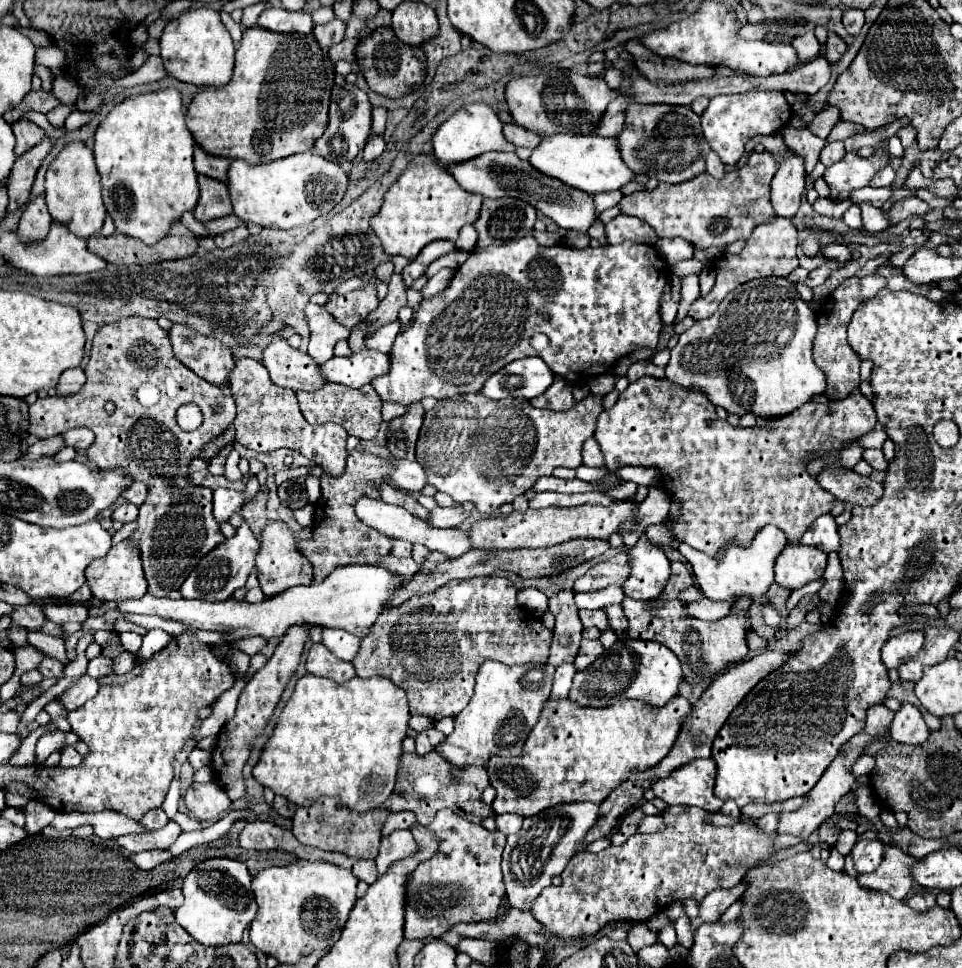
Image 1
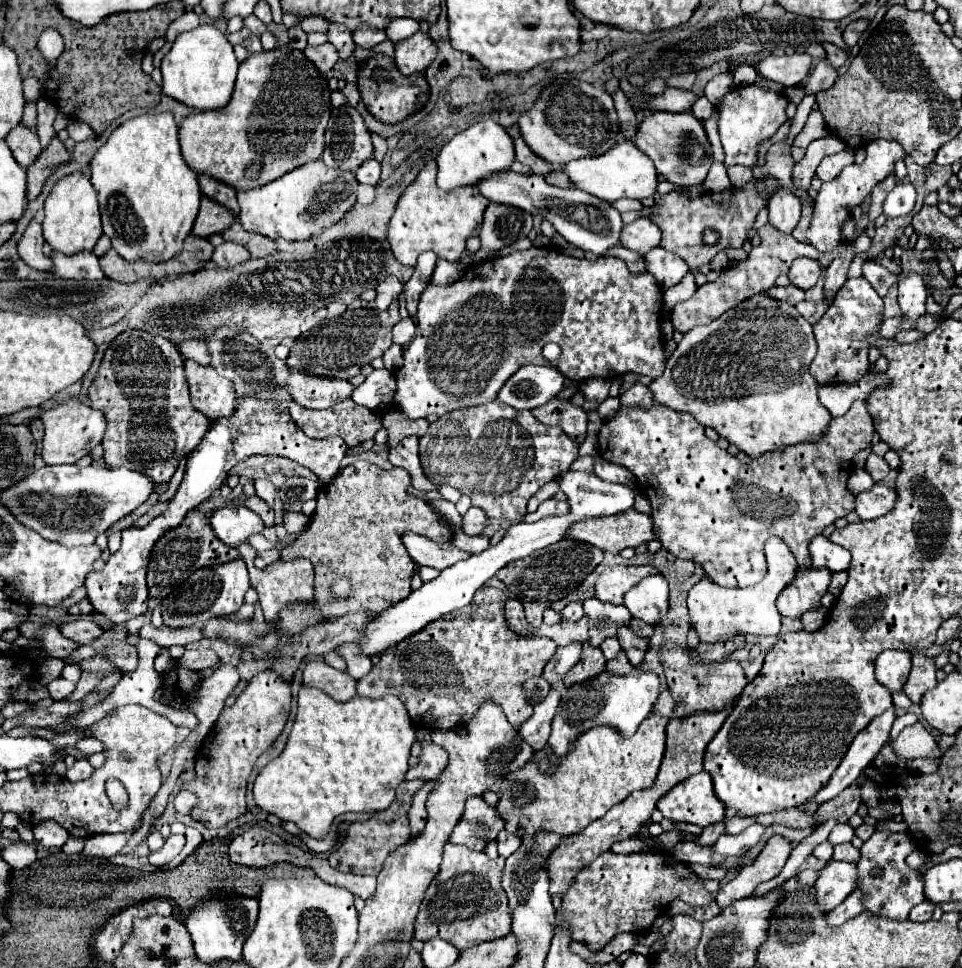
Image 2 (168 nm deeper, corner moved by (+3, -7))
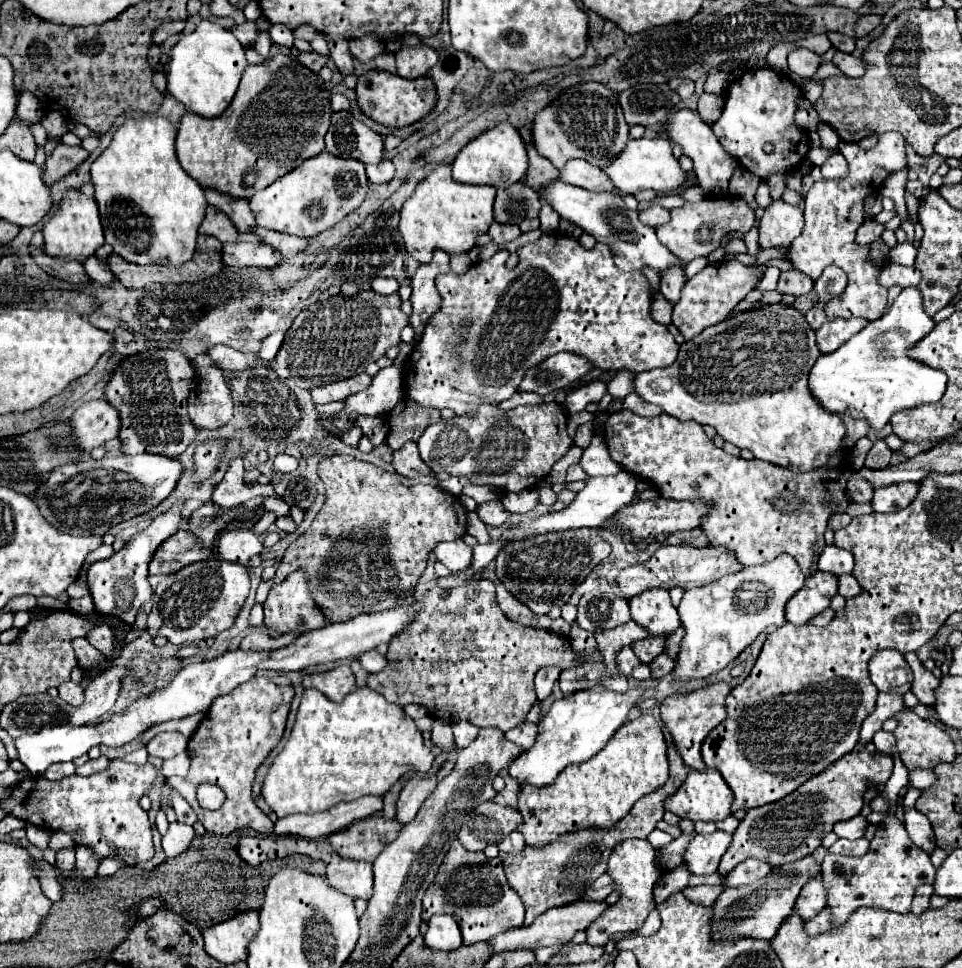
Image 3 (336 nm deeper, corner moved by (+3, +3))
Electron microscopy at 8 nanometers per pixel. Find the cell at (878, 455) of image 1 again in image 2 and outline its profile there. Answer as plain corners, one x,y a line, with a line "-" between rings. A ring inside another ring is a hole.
870,454
870,456
868,456
868,460
866,460
866,470
868,470
870,476
874,478
874,482
884,480
884,478
888,476
888,472
890,472
888,464
884,462
884,458
880,458
880,456
876,456
876,454

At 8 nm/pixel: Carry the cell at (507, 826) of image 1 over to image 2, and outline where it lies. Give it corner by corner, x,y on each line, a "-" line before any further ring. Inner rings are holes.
504,830
504,832
500,832
500,836
496,838
496,842
498,842
498,854
504,856
504,858
508,858
520,846
520,836

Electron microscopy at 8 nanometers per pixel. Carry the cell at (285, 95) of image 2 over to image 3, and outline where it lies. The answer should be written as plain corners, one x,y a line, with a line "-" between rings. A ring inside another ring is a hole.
278,54
264,64
246,68
238,92
222,116
202,118
190,112
182,116
176,138
178,162
194,180
200,182
202,188
212,188
234,198
252,198
258,190
270,186
274,180
324,150
324,136
330,126
330,116
330,90
322,78
304,68
292,56

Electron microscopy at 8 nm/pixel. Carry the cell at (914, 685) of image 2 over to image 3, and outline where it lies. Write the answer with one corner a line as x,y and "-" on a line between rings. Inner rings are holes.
914,652
904,654
904,658
906,658
906,662
910,664
910,668
912,668
912,672
914,672
914,682
912,682
912,692
914,692
914,696
916,696
922,704
934,706
934,702
936,702
934,690
936,690
936,686
940,684
940,680
938,680
930,670
924,668
924,664
918,660
918,656
916,656

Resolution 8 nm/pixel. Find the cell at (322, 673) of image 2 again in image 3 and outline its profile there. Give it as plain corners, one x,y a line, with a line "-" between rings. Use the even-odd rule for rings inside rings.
344,664
322,674
306,674
304,688
316,688
332,702
342,702
346,694
356,690
356,682
350,666

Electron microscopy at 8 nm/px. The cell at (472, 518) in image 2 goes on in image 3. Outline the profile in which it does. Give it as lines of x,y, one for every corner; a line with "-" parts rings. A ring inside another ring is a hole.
492,500
492,502
484,502
478,506
478,516
484,524
490,524
490,526
502,526
508,522
508,518
512,516
504,504
500,500

